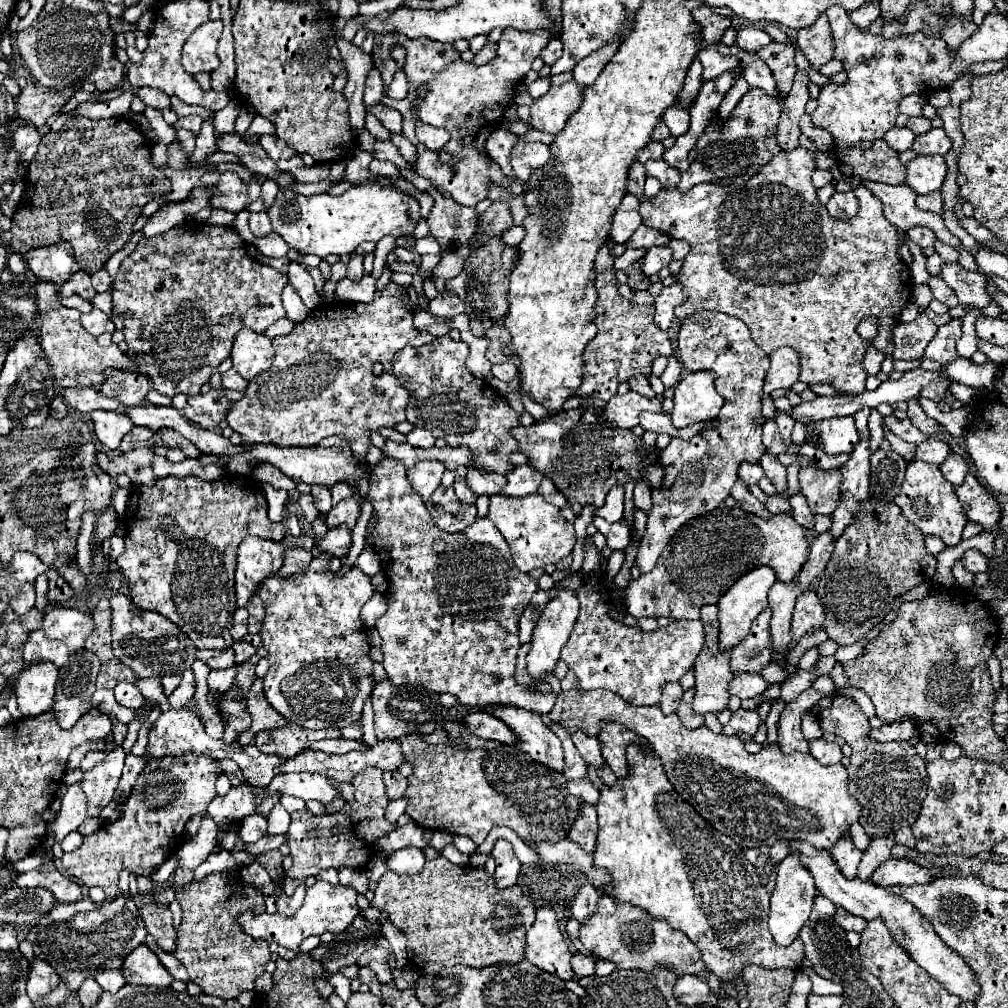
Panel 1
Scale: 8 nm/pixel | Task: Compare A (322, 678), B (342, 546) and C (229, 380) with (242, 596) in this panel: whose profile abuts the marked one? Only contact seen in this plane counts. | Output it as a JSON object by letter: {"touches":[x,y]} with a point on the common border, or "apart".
{"A":{"touches":[268,577]},"B":"apart","C":"apart"}

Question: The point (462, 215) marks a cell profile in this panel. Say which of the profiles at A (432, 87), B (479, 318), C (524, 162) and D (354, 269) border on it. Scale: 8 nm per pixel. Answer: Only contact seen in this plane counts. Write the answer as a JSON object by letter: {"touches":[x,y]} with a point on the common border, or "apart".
{"A":{"touches":[451,198]},"B":{"touches":[462,268]},"C":"apart","D":"apart"}

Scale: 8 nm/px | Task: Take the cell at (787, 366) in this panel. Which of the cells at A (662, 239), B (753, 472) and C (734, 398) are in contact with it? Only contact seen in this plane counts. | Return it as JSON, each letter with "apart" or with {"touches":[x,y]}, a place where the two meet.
{"A":"apart","B":"apart","C":{"touches":[765,375]}}

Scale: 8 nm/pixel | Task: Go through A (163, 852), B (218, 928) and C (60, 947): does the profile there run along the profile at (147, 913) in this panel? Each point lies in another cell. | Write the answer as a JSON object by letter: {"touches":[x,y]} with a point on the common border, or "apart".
{"A":"apart","B":{"touches":[175,942]},"C":{"touches":[143,921]}}

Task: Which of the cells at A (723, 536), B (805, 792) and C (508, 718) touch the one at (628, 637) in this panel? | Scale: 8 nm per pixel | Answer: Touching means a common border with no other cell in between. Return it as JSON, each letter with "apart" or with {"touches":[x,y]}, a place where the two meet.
{"A":{"touches":[685,619]},"B":{"touches":[609,691]},"C":"apart"}

